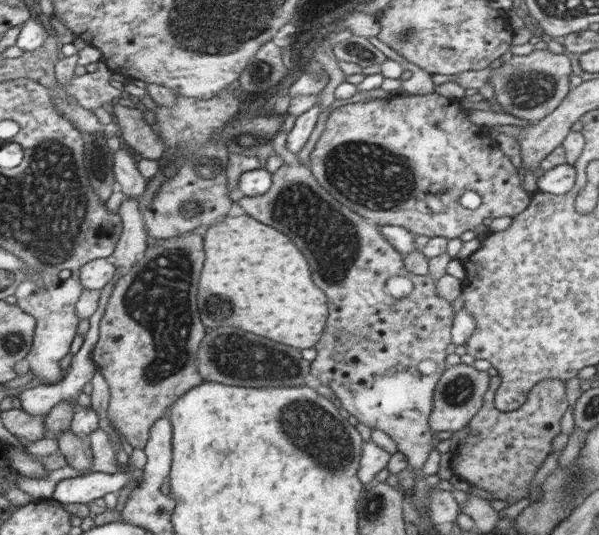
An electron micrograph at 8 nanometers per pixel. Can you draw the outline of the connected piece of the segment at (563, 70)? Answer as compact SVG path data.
M534 50L530 55L512 56L500 68L488 66L481 70L470 70L454 75L431 74L434 85L442 85L453 81L464 89L480 89L491 82L494 87L495 101L503 109L516 114L520 119L536 121L552 113L572 89L570 75L572 72L571 55L562 53L555 55L550 51Z

